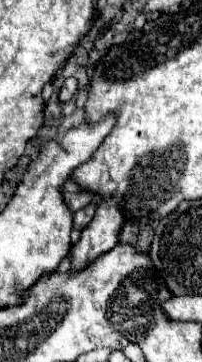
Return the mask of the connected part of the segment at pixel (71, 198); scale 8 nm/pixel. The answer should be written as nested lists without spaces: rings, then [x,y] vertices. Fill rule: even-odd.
[[[69,179],[65,183],[63,195],[65,195],[65,203],[71,211],[79,211],[81,207],[87,207],[89,203],[93,203],[93,199],[95,199],[93,191],[81,191],[81,187],[77,187],[75,179]]]

